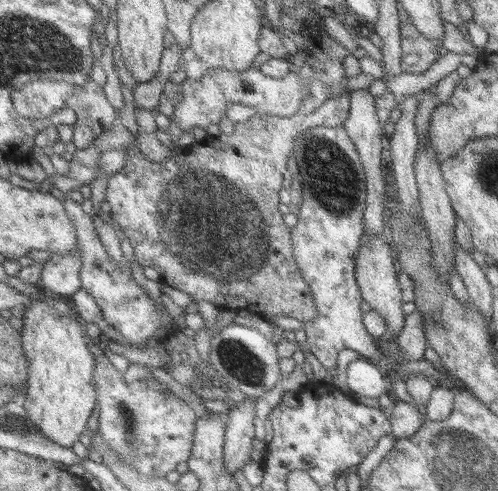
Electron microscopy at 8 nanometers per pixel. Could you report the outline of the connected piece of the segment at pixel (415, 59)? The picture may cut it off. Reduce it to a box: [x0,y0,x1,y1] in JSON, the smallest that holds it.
[399,25,446,73]

